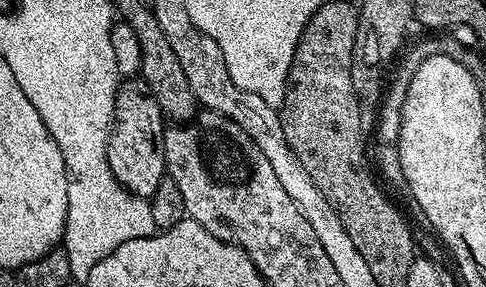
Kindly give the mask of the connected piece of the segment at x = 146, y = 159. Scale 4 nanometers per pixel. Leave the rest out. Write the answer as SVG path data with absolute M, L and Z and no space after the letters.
M137 76L122 81L117 88L113 124L109 127L109 147L105 155L107 156L107 164L111 164L111 172L115 176L115 180L119 180L122 188L130 190L139 198L146 200L152 198L155 188L159 188L159 184L167 177L165 168L166 129L167 119L161 113L155 96L149 91L149 85Z

